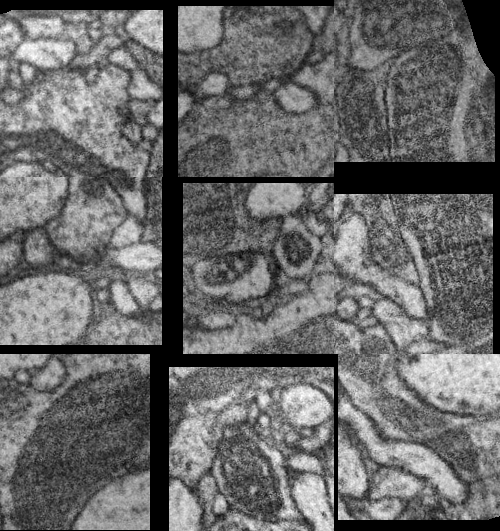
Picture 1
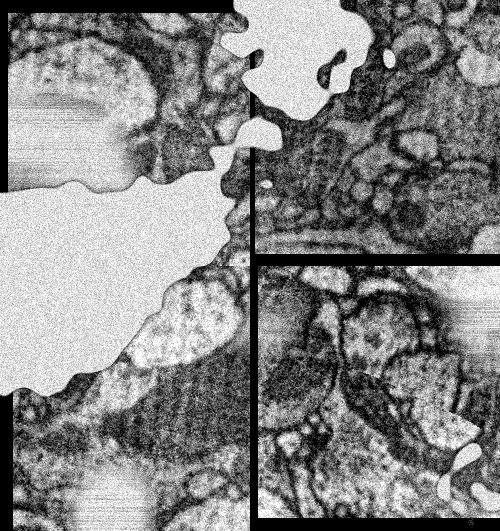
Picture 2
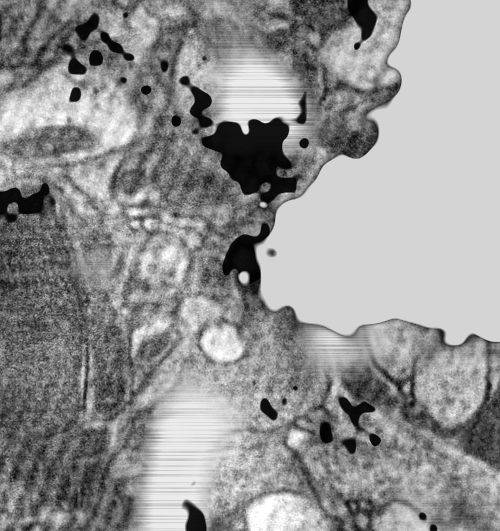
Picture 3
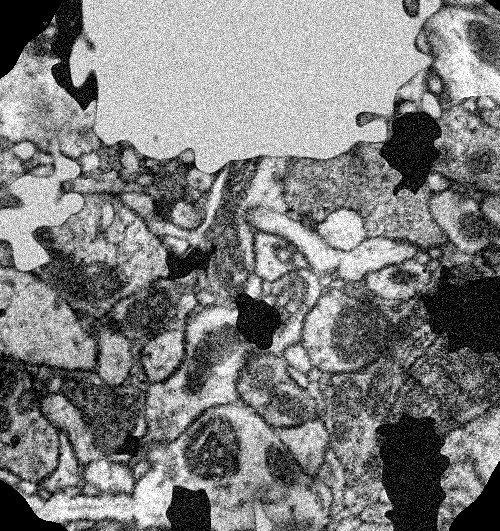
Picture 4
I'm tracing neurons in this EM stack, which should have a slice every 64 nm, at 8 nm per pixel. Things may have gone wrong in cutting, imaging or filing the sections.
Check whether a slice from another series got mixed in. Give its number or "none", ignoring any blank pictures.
none

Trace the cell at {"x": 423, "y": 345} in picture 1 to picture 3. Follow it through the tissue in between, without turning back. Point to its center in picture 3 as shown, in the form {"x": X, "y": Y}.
{"x": 41, "y": 173}

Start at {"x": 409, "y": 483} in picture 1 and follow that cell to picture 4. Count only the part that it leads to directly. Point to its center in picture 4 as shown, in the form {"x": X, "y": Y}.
{"x": 106, "y": 476}

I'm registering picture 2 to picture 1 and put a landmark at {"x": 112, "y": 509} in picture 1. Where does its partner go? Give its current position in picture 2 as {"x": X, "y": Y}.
{"x": 198, "y": 337}

